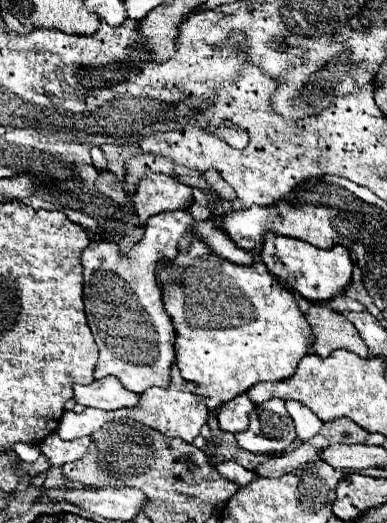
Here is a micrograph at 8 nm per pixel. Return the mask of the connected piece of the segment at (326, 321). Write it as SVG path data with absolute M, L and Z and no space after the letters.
M310 304L306 320L314 332L314 354L324 358L330 356L332 350L346 348L358 356L368 356L368 348L358 336L358 330L340 312L330 310L326 304Z

